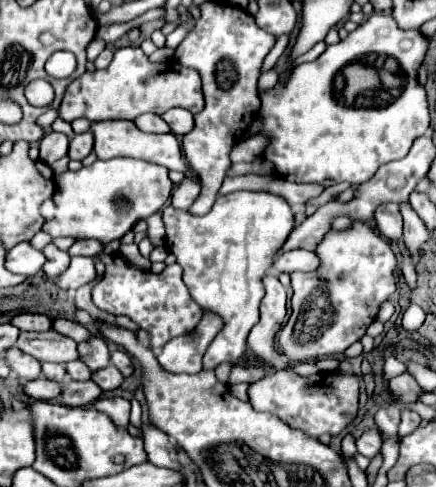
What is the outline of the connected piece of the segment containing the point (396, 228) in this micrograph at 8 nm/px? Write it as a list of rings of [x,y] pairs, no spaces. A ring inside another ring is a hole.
[[[383,202],[375,210],[375,224],[377,224],[381,236],[391,238],[391,240],[399,240],[401,238],[401,228],[403,228],[399,206],[393,204],[393,202]]]

